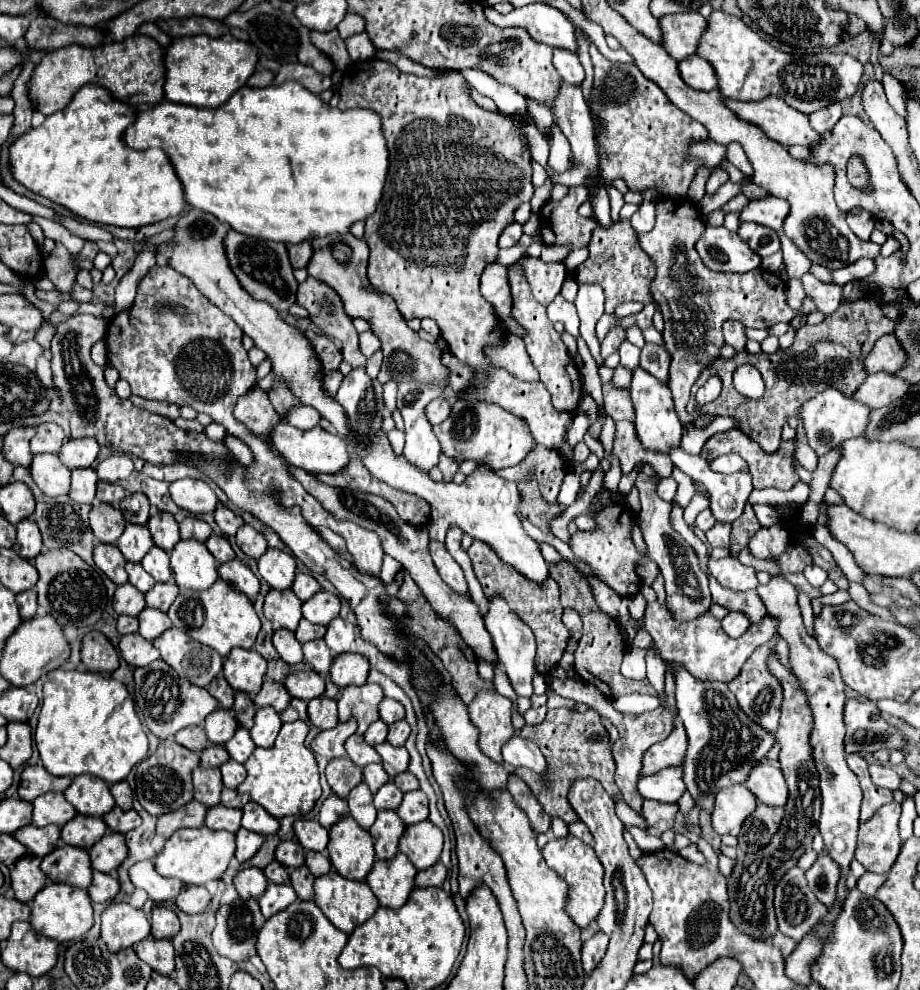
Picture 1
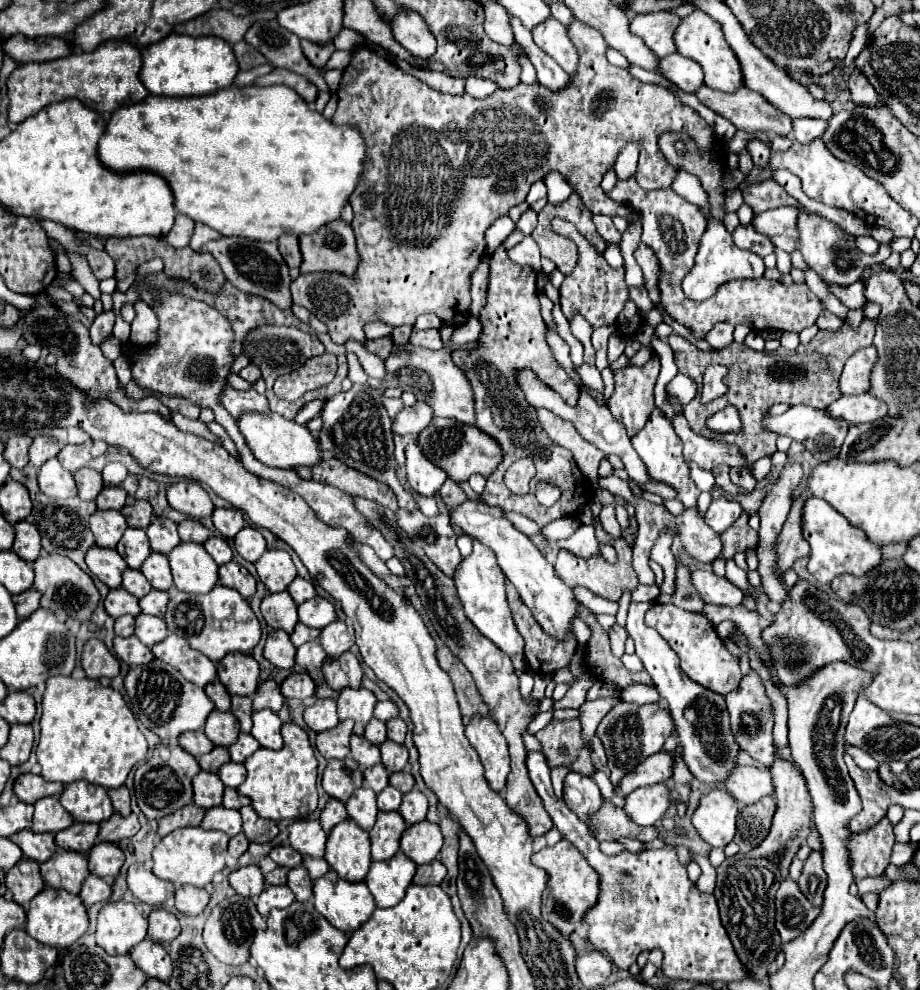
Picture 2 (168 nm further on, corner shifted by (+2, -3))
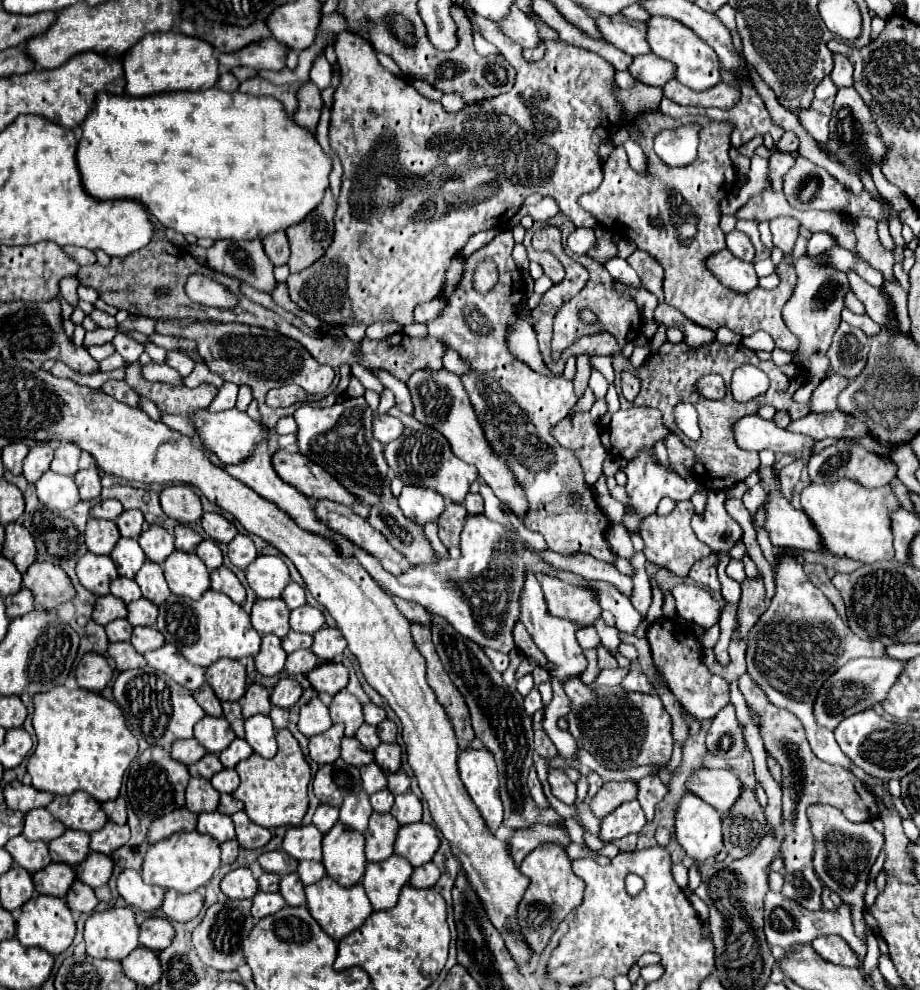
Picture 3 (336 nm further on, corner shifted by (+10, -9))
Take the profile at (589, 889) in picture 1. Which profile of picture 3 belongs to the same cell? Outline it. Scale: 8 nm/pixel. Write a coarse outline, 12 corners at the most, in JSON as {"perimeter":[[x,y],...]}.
{"perimeter":[[564,846],[522,860],[518,918],[536,954],[580,906],[584,880]]}

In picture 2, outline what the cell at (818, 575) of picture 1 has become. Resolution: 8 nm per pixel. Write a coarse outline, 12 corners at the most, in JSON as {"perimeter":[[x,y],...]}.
{"perimeter":[[804,502],[808,570],[822,584],[864,576],[882,562],[828,502]]}

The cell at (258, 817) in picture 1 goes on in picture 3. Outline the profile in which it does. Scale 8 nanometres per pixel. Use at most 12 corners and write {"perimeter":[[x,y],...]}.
{"perimeter":[[244,812],[232,816],[242,848],[262,848],[270,830],[250,822]]}

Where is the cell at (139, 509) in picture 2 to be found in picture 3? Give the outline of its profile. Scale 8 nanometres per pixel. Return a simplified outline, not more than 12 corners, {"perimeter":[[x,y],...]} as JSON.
{"perimeter":[[124,510],[116,520],[122,536],[138,538],[144,526],[140,510]]}

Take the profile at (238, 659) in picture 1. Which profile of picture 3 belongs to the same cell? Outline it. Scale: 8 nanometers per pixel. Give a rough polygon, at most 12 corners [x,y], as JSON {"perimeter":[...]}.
{"perimeter":[[222,658],[206,670],[206,682],[222,702],[246,692],[246,668]]}

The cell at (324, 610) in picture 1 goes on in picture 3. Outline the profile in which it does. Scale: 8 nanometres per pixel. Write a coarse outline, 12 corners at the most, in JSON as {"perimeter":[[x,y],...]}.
{"perimeter":[[304,604],[290,612],[294,632],[316,634],[324,626],[322,610]]}

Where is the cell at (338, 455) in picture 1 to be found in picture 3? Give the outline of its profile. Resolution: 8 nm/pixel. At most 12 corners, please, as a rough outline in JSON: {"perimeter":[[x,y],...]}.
{"perimeter":[[238,408],[192,416],[202,444],[240,464],[276,432]]}

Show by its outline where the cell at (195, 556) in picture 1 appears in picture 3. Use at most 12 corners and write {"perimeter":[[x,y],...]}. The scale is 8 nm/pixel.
{"perimeter":[[172,552],[162,568],[176,596],[198,600],[210,572],[196,554]]}

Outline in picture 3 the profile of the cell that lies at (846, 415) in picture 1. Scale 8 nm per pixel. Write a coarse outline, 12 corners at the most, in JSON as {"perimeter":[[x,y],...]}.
{"perimeter":[[758,414],[736,422],[744,450],[812,452],[816,442]]}

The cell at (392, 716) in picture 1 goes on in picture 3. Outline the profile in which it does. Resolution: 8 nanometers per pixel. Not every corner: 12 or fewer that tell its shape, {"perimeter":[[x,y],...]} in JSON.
{"perimeter":[[376,704],[364,706],[364,720],[378,726],[386,720],[384,708]]}

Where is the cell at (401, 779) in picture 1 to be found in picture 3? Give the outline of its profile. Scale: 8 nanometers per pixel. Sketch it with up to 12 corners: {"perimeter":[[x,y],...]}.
{"perimeter":[[400,770],[388,774],[388,790],[404,794],[410,788],[410,778]]}

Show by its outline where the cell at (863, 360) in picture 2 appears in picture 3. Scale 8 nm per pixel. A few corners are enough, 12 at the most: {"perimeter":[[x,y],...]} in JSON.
{"perimeter":[[824,378],[810,398],[812,412],[832,412],[848,378]]}

